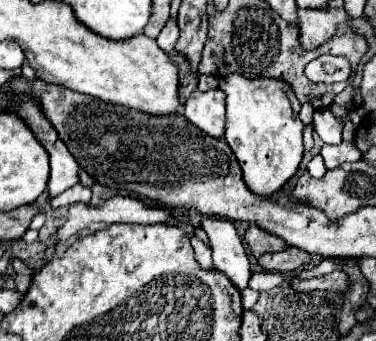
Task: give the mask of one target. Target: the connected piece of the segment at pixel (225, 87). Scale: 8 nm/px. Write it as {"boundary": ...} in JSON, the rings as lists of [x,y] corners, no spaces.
{"boundary":[[[232,74],[232,78],[224,78],[218,86],[226,94],[226,134],[224,140],[232,148],[240,168],[242,168],[242,178],[244,184],[248,186],[250,192],[258,196],[270,196],[278,192],[298,170],[302,154],[304,154],[304,144],[302,144],[302,128],[304,124],[300,118],[294,114],[294,108],[300,110],[300,104],[292,90],[284,86],[284,82],[276,80],[252,80],[248,82],[246,78],[240,78],[240,74]]]}

